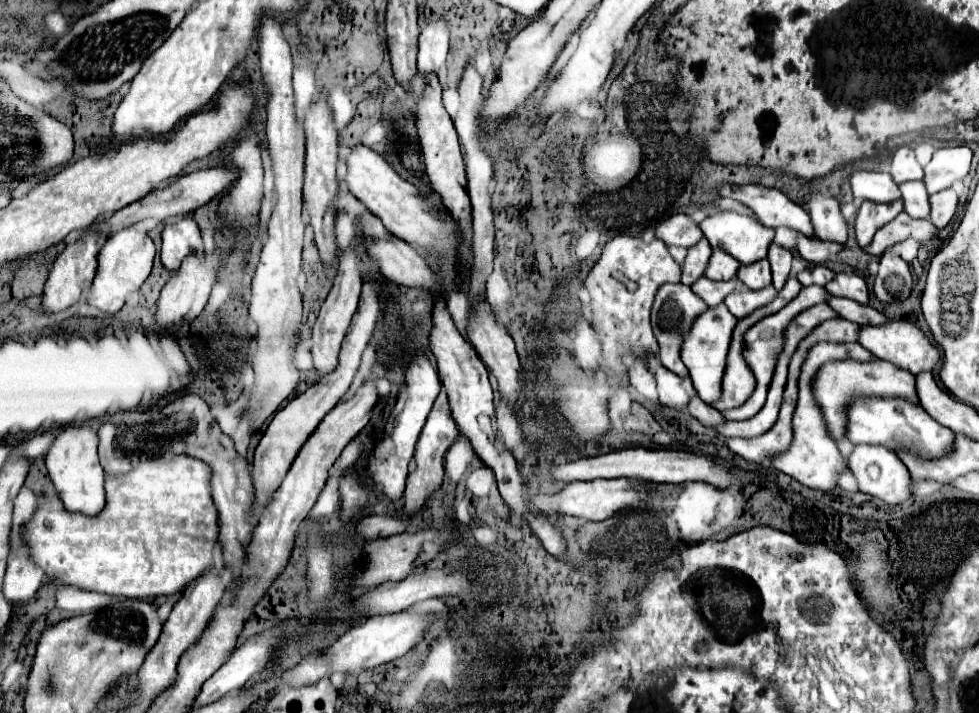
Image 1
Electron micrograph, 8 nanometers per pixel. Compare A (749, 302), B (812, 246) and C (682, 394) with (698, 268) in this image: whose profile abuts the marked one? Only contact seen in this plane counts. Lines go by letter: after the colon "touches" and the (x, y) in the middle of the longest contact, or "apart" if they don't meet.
A: apart
B: apart
C: apart

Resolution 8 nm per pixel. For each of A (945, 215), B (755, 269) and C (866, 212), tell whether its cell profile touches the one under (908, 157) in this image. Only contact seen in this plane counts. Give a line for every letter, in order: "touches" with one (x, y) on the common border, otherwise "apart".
A: apart
B: apart
C: apart

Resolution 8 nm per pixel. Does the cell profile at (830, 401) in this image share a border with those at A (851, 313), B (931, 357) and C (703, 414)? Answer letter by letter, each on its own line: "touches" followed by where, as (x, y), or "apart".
A: apart
B: touches (896, 365)
C: apart

